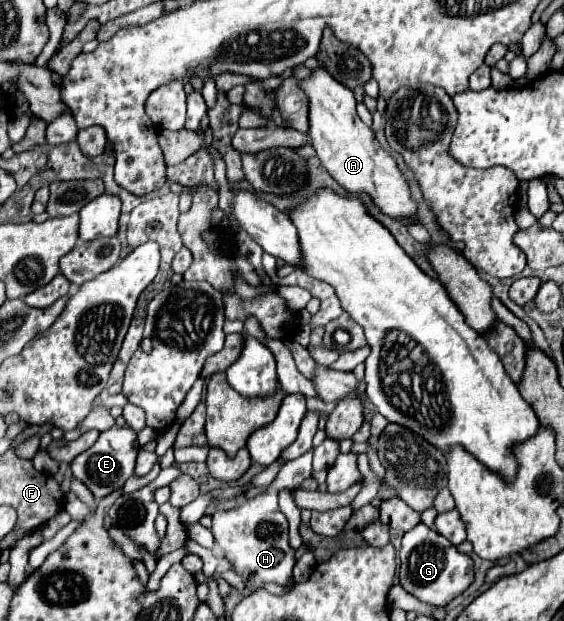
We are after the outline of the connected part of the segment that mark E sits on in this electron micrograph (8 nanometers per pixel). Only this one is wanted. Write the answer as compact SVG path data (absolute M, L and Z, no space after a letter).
M113 427L113 429L103 431L99 435L99 439L95 441L95 445L89 447L87 451L83 451L71 463L71 471L79 481L83 481L91 489L95 499L101 499L101 497L109 495L111 491L123 487L123 483L133 475L137 449L139 449L137 433L131 427Z

